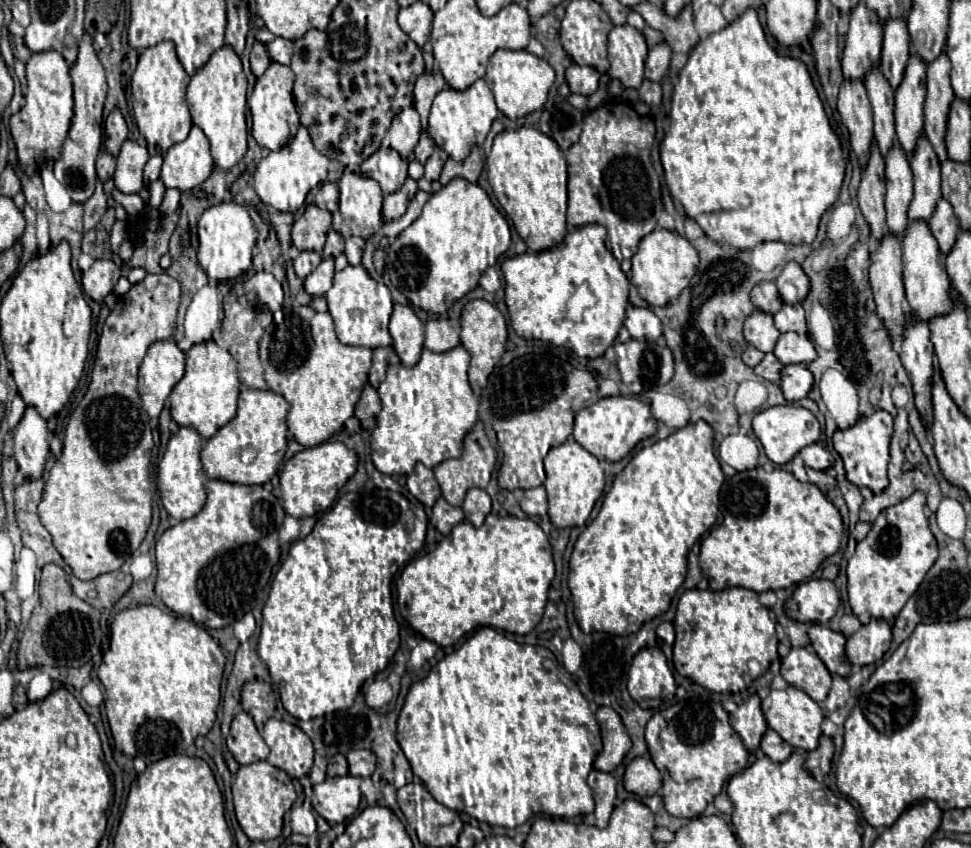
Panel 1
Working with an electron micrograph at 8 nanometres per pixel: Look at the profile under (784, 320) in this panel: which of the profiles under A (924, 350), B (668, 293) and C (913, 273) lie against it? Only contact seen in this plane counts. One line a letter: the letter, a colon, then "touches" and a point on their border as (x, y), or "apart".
A: apart
B: apart
C: apart

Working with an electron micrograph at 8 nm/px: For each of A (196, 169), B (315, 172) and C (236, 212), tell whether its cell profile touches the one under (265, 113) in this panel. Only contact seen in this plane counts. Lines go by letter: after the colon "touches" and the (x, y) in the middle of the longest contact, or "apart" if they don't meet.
A: apart
B: touches (286, 144)
C: apart

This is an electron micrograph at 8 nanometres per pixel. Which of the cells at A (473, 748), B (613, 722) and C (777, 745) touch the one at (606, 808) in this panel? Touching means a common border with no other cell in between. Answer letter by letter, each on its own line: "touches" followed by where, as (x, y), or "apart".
A: touches (591, 790)
B: touches (602, 770)
C: apart

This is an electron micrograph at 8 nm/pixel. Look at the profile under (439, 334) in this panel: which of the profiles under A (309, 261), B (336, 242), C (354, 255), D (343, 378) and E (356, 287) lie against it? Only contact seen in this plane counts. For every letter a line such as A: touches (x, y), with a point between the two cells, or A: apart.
A: apart
B: apart
C: apart
D: apart
E: apart

